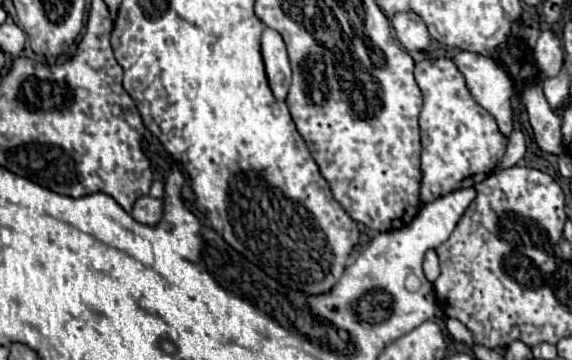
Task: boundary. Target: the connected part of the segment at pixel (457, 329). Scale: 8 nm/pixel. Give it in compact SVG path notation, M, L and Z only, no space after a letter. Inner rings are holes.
M444 318L446 322L446 328L448 332L452 334L454 340L460 340L460 342L466 342L466 344L472 344L472 336L470 336L470 330L464 326L459 320L455 318Z

